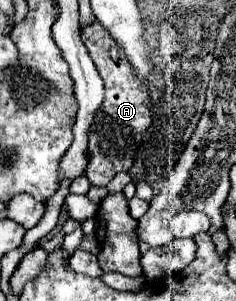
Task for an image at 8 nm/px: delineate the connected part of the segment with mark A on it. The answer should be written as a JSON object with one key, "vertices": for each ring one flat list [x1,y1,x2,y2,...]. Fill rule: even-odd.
{"vertices":[[99,21,81,29,81,39,93,59,101,79,105,81,105,101,99,111,95,111,95,121,89,129,89,165,85,169,91,185,105,187,119,171,129,171,143,141,147,127,151,125,151,99,145,85,135,77,127,59,121,55,117,43,111,39,107,29]]}

